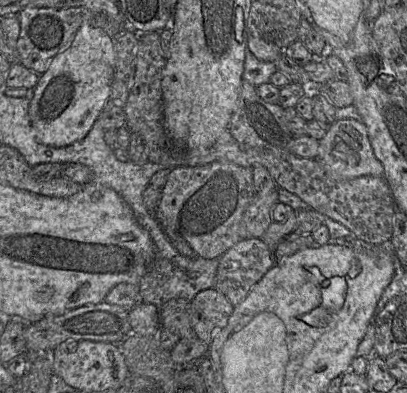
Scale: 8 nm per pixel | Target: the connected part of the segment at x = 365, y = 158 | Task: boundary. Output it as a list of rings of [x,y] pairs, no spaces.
[[[352,118],[336,120],[319,140],[317,159],[325,171],[335,179],[354,179],[360,176],[383,176],[384,167],[371,146],[367,127],[362,121]]]

